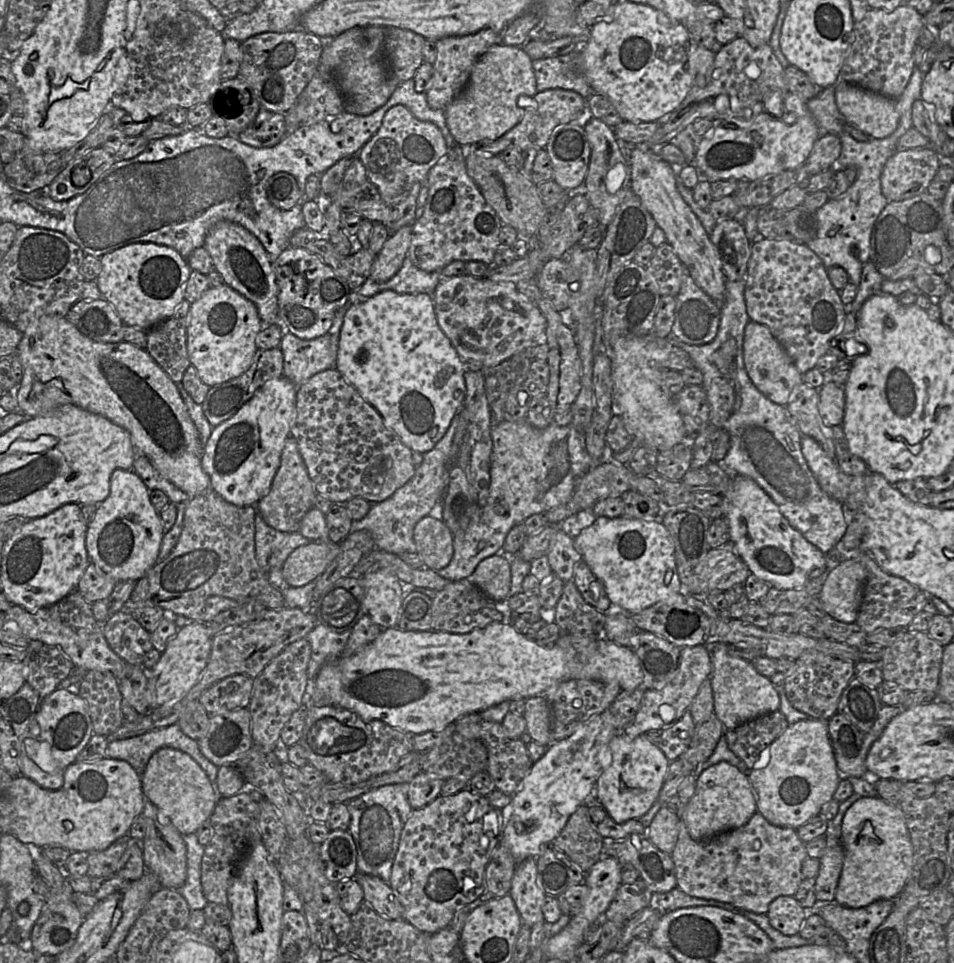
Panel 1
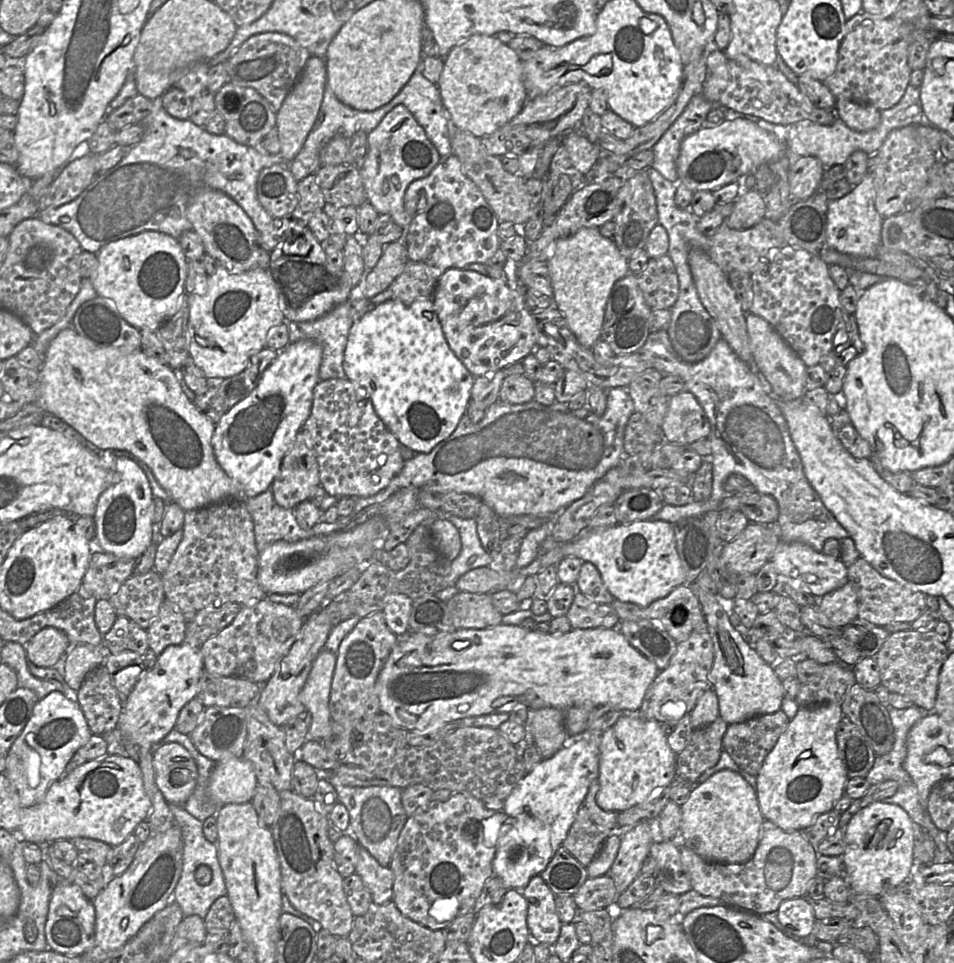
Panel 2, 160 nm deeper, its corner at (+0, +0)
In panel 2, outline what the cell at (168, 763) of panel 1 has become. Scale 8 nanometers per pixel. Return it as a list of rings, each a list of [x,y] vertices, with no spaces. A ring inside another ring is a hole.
[[[178,743],[154,748],[155,783],[169,805],[184,805],[197,785],[198,769],[189,751]]]

